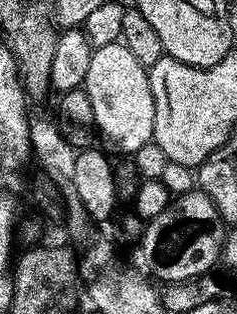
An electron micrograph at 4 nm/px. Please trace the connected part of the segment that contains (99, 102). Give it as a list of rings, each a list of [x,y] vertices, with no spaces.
[[[122,41],[113,44],[105,44],[104,46],[95,47],[93,52],[93,60],[89,64],[89,76],[85,76],[82,89],[86,90],[89,101],[93,104],[93,116],[95,117],[95,125],[98,133],[103,134],[116,146],[119,150],[124,150],[124,155],[134,156],[137,148],[141,148],[141,144],[152,141],[155,137],[155,129],[153,128],[153,116],[155,109],[153,108],[153,88],[149,84],[149,76],[147,75],[148,67],[141,64],[141,60],[137,60],[137,56],[133,56],[133,52],[129,52],[129,48],[123,45]]]

